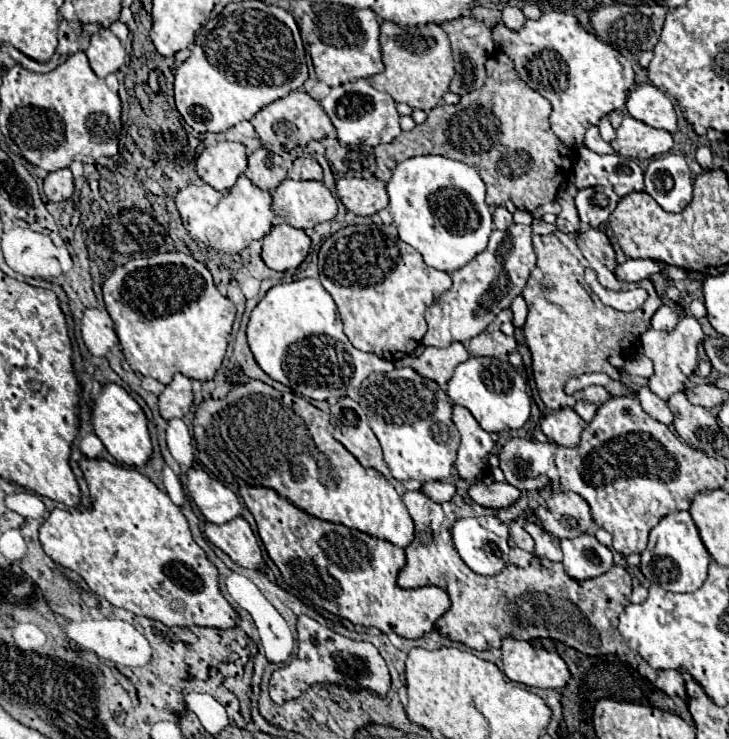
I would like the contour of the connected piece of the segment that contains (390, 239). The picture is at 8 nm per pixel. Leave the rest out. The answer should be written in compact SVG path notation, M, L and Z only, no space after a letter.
M393 224L337 230L319 250L319 272L323 288L339 308L351 344L389 362L413 354L427 332L427 306L451 288L451 276L425 266L419 252L397 238Z

